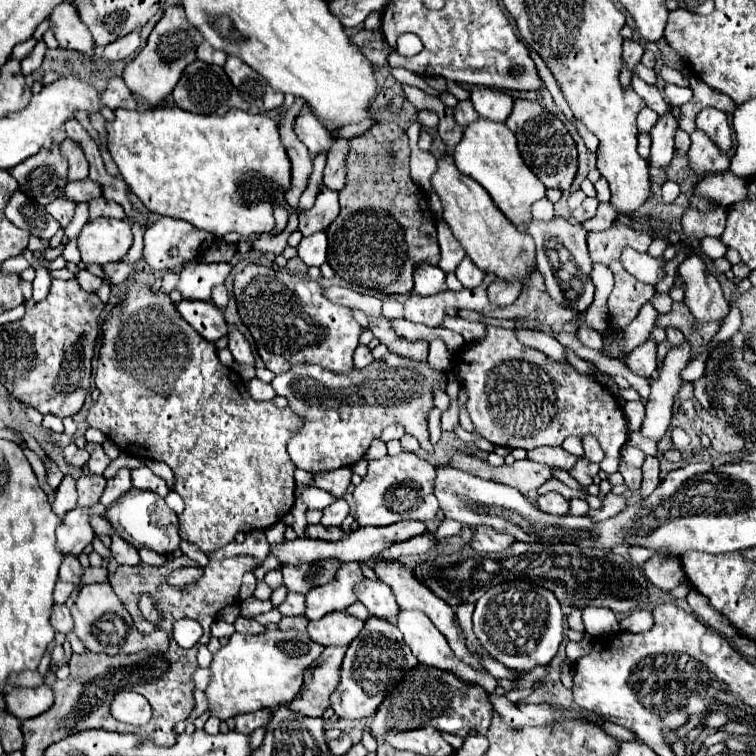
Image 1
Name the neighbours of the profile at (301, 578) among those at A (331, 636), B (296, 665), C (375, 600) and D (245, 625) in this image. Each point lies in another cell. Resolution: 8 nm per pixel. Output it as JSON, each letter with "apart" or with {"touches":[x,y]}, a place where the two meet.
{"A":"apart","B":"apart","C":"apart","D":"apart"}

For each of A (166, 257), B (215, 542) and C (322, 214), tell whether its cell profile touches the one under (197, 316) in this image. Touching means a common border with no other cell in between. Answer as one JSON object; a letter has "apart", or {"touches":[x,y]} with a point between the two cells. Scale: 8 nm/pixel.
{"A":"apart","B":{"touches":[191,325]},"C":"apart"}

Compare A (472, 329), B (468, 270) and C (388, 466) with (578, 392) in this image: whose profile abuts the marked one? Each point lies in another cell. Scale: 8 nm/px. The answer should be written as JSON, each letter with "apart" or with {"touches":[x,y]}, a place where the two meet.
{"A":{"touches":[479,337]},"B":"apart","C":"apart"}

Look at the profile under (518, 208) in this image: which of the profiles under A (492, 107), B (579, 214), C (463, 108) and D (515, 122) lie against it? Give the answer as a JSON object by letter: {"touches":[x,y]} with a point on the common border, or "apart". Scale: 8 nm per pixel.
{"A":{"touches":[491,119]},"B":"apart","C":{"touches":[471,122]},"D":{"touches":[522,158]}}

